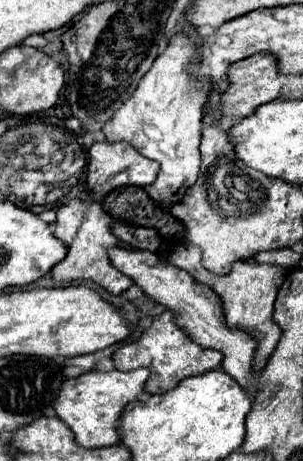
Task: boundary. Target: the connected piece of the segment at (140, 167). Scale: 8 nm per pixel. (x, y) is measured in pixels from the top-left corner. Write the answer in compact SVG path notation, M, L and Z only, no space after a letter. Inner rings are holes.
M94 143L90 147L90 163L88 163L88 175L86 175L86 195L90 201L102 201L110 191L124 187L124 185L138 185L144 187L152 183L158 175L158 163L142 157L136 153L128 143Z

